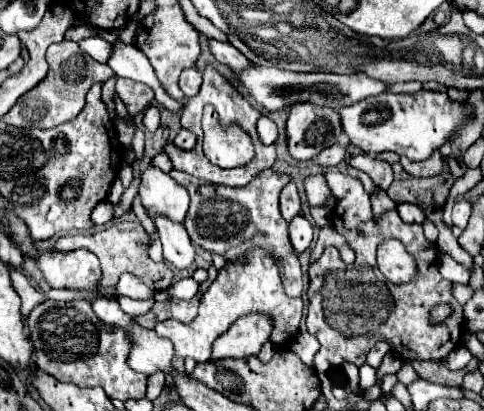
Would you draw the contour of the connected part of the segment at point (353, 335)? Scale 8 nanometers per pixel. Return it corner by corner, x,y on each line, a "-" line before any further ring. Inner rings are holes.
324,172
328,188
336,196
338,204
334,208
334,228
354,228
354,252
356,264
346,266
338,258
336,248
326,248
322,256
310,264
310,288
308,288
308,332
314,334
320,342
320,352
316,354
317,373
326,373
330,366
340,366
344,362
352,362
362,366
368,350
378,340
390,342
394,354
402,360
420,359
440,362
460,344
464,332
464,314
462,304
458,304
452,296
452,282
444,280
438,272
438,248
430,240
426,240
422,226
406,224
398,216
396,210
386,212
380,222
372,220
370,196
366,194
362,182
350,174
342,172
-
386,238
400,240
406,250
416,258
418,276
414,282
396,286
388,282
378,266
376,266
376,250
378,244
-
362,298
376,298
376,306
362,304
-
438,302
454,304
452,316
444,324
432,326
428,322
430,308

